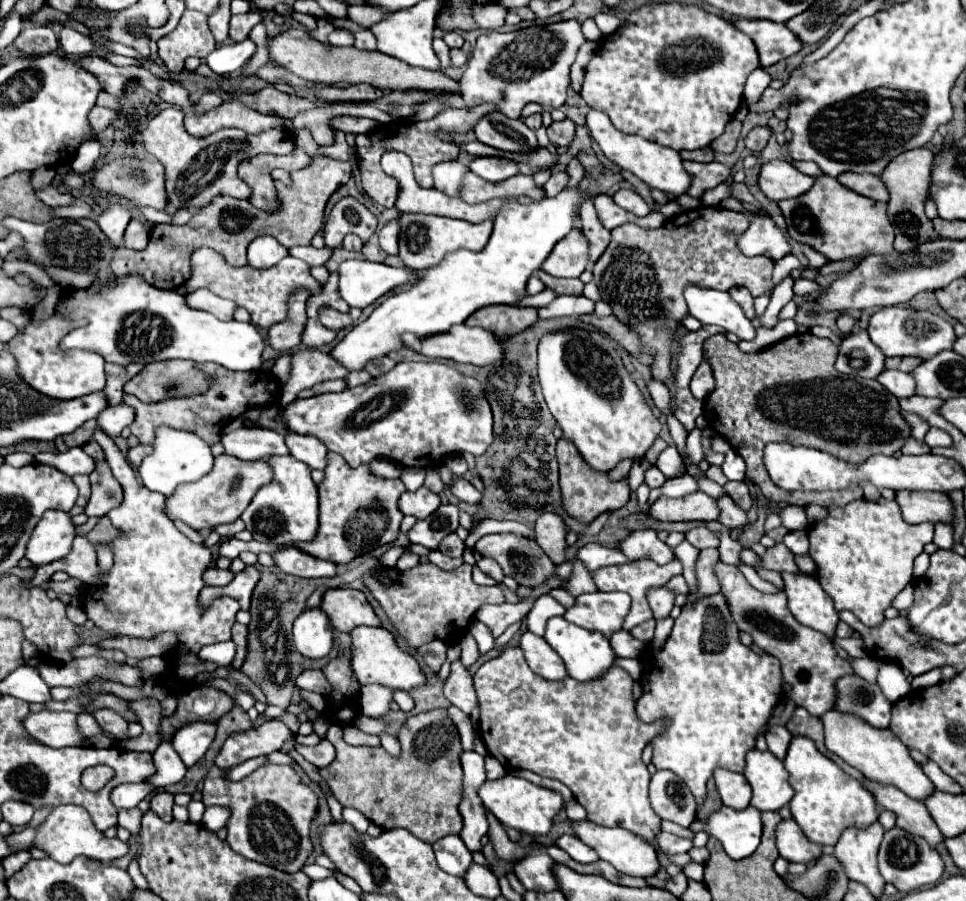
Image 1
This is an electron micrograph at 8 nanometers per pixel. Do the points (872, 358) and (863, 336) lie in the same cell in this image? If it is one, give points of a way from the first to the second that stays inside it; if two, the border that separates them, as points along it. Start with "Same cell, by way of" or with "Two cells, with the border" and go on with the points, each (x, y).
Same cell, by way of (868, 347)

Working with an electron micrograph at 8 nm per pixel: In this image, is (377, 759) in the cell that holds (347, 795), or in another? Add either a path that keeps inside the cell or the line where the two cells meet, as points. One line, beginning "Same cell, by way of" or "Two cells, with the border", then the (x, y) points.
Same cell, by way of (369, 780)

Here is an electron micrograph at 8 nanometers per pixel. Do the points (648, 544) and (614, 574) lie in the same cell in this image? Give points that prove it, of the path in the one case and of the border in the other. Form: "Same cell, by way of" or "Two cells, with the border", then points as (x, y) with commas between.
Two cells, with the border (630, 560), (646, 559), (655, 561), (655, 563), (658, 563), (659, 565), (667, 565), (667, 563), (672, 563), (673, 559), (676, 558)

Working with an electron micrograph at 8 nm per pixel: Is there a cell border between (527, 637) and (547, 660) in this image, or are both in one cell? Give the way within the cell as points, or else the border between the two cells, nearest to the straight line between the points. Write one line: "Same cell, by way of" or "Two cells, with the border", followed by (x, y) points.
Same cell, by way of (540, 647)

